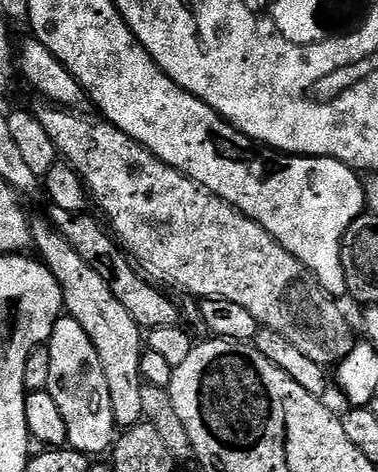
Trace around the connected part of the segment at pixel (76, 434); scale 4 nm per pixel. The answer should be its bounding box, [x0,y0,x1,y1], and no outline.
[46,316,117,455]

